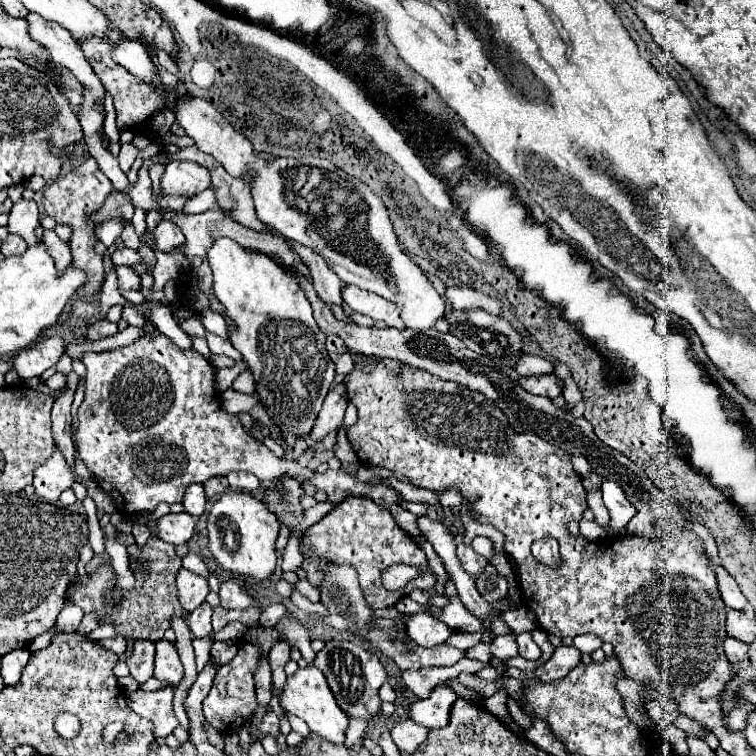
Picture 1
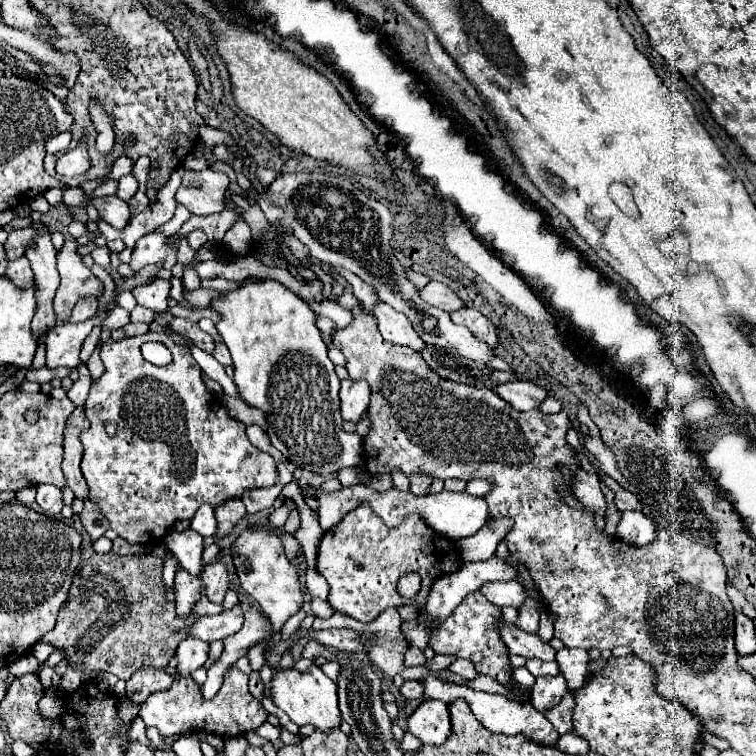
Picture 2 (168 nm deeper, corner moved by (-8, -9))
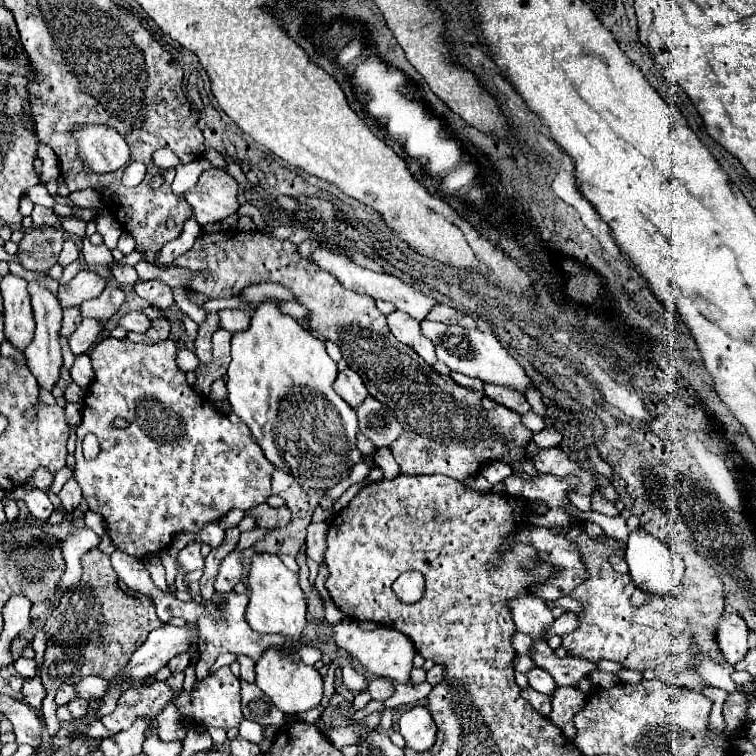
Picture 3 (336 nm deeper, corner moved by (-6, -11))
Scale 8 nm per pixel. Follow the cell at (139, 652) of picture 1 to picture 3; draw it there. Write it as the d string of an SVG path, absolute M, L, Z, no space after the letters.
M153 682L151 686L127 690L117 700L117 708L111 714L103 716L101 722L111 734L117 734L121 730L127 730L135 716L155 718L169 704L171 696L173 694L167 682Z

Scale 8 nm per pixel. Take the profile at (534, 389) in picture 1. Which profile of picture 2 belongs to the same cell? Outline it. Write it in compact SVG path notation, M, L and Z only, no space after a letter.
M507 382L507 384L499 384L495 388L495 392L509 402L515 410L539 410L541 402L547 400L551 394L549 390L541 388L535 382Z

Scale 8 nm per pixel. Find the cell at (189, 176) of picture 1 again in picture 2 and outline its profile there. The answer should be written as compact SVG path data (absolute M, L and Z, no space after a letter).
M185 170L183 182L177 190L177 204L183 204L193 214L217 214L223 210L223 198L229 188L229 178L221 172Z

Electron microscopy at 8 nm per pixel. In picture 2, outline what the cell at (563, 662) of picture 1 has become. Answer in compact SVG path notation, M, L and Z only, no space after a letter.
M559 672L557 676L539 676L529 694L531 694L531 704L537 706L537 710L545 712L547 708L561 702L567 692L569 692L567 680Z

